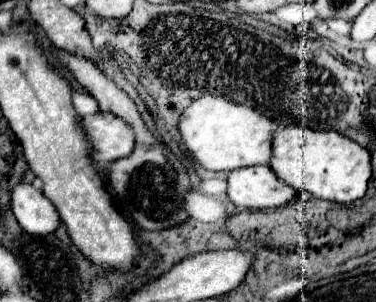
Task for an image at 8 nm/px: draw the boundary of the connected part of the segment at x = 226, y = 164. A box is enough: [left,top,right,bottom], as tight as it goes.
[178,96,282,170]

